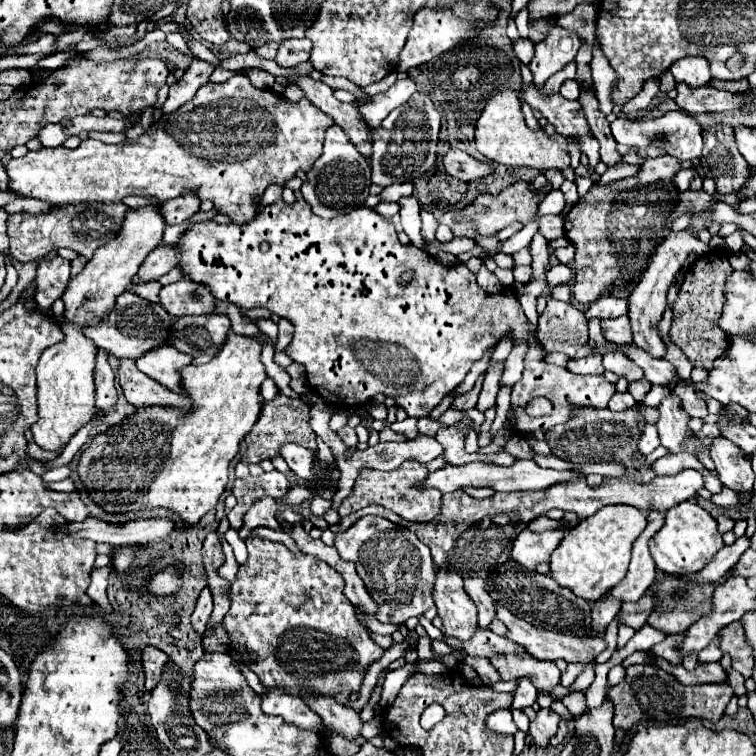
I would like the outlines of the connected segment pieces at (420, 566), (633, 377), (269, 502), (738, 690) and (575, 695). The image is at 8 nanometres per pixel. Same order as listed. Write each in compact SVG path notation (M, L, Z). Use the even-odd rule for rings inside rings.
M366 515L348 531L336 535L336 549L342 559L356 565L368 593L376 601L376 619L380 623L406 623L410 617L424 615L432 605L434 565L430 549L408 529L384 519Z
M610 353L610 355L604 355L604 367L606 367L606 371L616 373L618 377L625 377L628 383L638 381L638 379L644 377L642 369L636 367L632 361L628 361L622 353Z
M262 497L258 499L250 509L248 513L244 515L244 523L242 527L238 529L238 535L242 541L246 541L252 533L252 529L256 527L270 527L270 529L276 529L280 531L280 525L276 521L276 511L278 511L278 503L276 499L272 497Z
M726 669L726 675L728 675L728 685L734 689L734 693L740 697L740 695L746 695L746 687L744 687L744 677L734 671L734 669Z
M572 692L566 695L561 702L569 710L573 718L578 718L586 708L585 694L582 692Z

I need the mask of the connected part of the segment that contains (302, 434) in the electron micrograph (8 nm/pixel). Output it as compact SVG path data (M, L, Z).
M278 393L276 399L266 401L262 405L256 425L252 427L252 431L246 437L248 447L242 455L242 463L250 465L250 463L260 463L262 459L270 459L270 457L278 455L278 449L284 443L298 443L306 449L316 449L316 435L312 433L312 429L308 425L308 413L310 413L310 407L302 399L292 399L282 393Z

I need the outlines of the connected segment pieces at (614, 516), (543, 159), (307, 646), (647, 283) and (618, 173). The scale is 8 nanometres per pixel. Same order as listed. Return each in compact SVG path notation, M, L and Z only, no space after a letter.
M608 505L600 509L600 513L594 513L592 517L582 519L576 527L572 527L566 533L566 537L550 557L550 577L558 585L570 589L574 595L586 601L590 603L598 601L618 581L624 579L630 563L632 543L638 539L644 527L646 527L646 517L636 507Z
M500 91L486 101L482 115L476 121L474 143L478 153L488 157L494 163L502 163L506 167L534 167L540 171L546 169L566 169L570 165L568 141L560 135L544 137L544 133L534 133L526 127L524 115L520 109L518 95L514 91Z
M250 537L246 545L248 559L240 565L230 585L232 607L224 617L224 625L236 637L236 645L244 645L244 649L252 649L258 655L256 665L248 667L266 687L282 687L292 695L296 695L296 689L320 689L320 693L332 693L348 705L350 693L360 691L366 669L382 657L384 649L370 639L368 631L354 617L354 605L344 595L344 579L318 557L292 553L282 543Z
M680 231L680 233L670 233L664 243L656 249L648 269L644 271L642 281L636 285L636 289L632 291L632 297L628 297L628 317L632 323L632 333L634 333L634 345L648 351L652 357L662 357L666 353L666 345L662 343L660 335L658 335L658 321L662 319L664 309L668 307L668 287L674 283L674 277L678 275L682 263L686 261L688 253L697 253L698 256L708 254L710 252L708 245L698 241L692 233L688 231Z
M616 163L616 165L610 165L608 171L600 177L600 185L608 185L612 181L618 181L618 179L626 179L626 177L634 177L638 175L640 171L640 165L628 165L628 163Z

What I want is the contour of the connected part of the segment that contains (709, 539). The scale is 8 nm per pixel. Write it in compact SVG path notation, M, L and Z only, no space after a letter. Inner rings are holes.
M684 501L666 511L662 529L650 541L650 555L656 569L668 575L690 575L708 563L724 547L722 535L716 529L716 521L694 501Z

